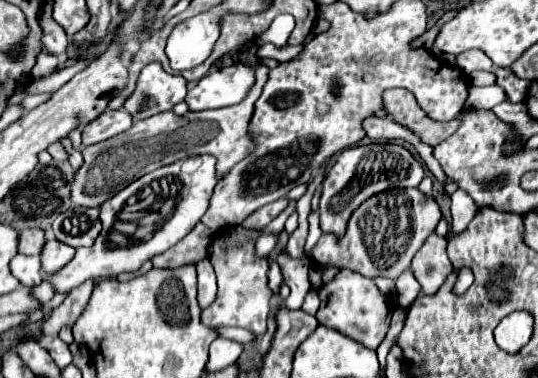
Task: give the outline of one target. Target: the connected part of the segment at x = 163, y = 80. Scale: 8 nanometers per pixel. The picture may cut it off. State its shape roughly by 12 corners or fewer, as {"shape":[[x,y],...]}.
{"shape":[[160,62],[142,68],[124,108],[134,120],[170,110],[186,78]]}

